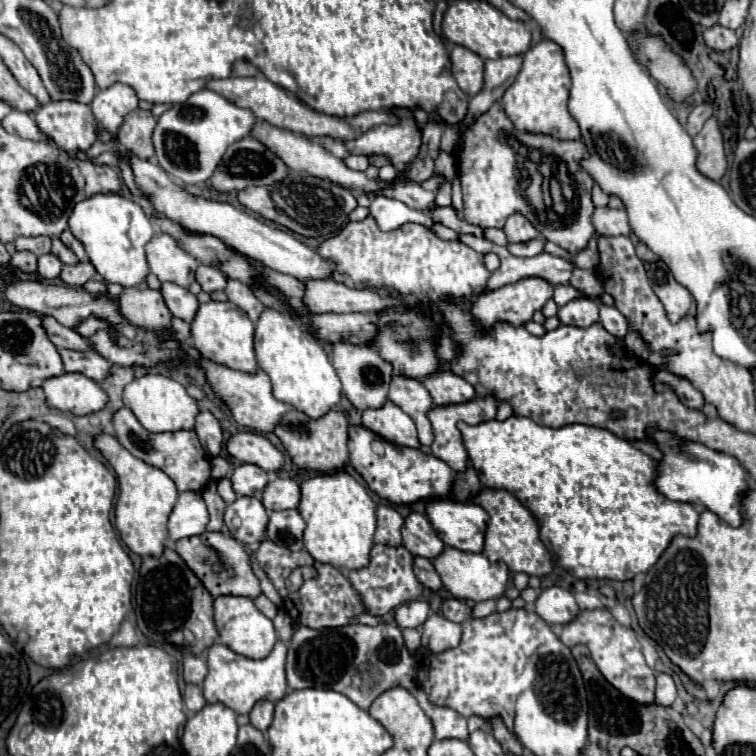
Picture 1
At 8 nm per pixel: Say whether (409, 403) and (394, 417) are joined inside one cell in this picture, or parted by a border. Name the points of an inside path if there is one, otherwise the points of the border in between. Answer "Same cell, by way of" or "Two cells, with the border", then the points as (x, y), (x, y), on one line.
Two cells, with the border (388, 399), (394, 402), (413, 420), (417, 427), (420, 445)

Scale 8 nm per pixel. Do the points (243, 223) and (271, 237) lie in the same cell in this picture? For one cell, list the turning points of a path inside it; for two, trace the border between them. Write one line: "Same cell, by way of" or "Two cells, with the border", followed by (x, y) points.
Same cell, by way of (266, 233)

